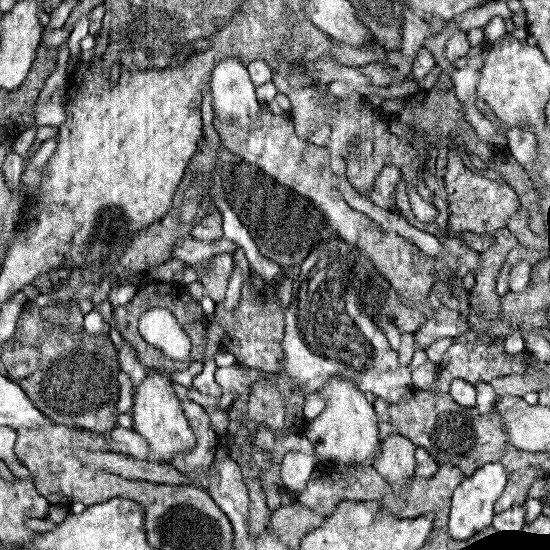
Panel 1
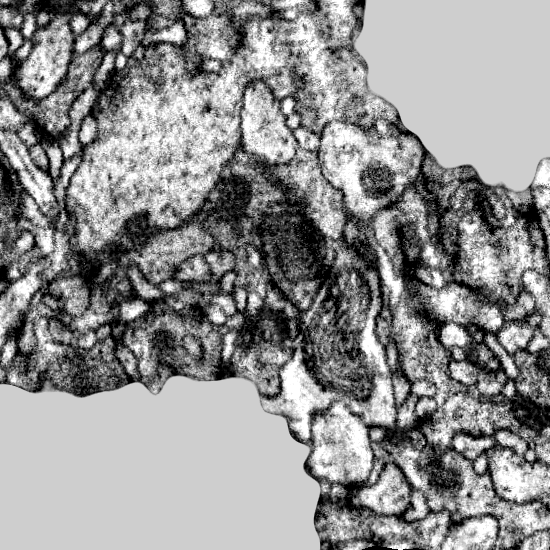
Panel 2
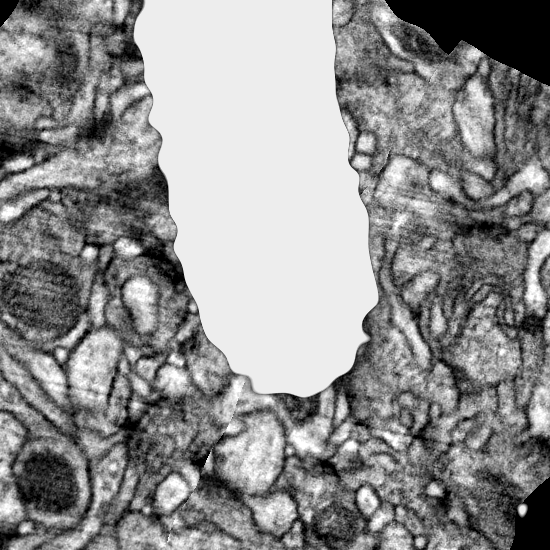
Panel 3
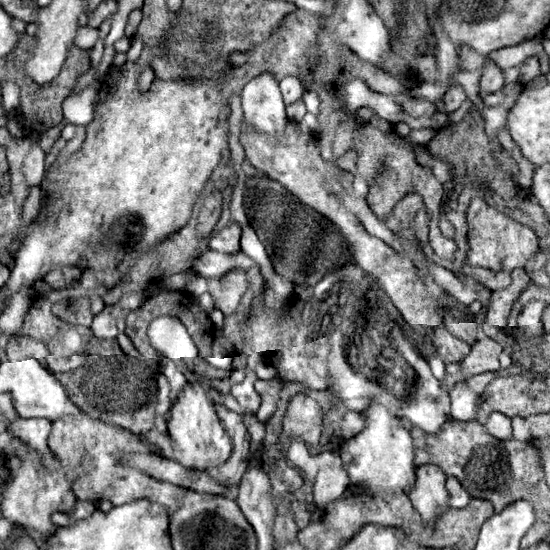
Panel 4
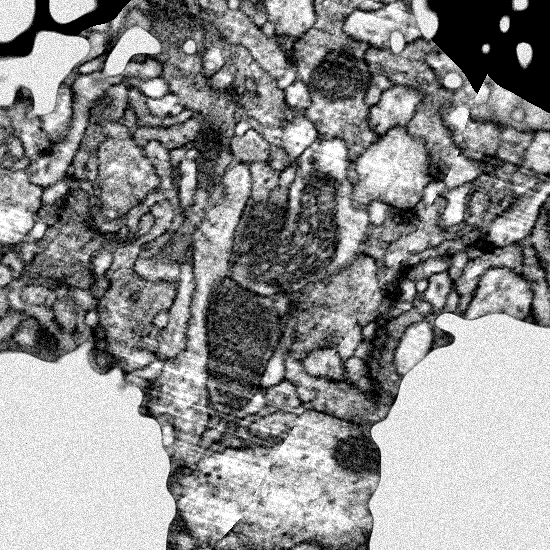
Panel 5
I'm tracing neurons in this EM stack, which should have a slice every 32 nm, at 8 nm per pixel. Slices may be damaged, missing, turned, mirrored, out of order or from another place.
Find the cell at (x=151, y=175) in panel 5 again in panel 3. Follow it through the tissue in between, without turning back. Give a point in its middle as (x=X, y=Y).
(x=482, y=352)

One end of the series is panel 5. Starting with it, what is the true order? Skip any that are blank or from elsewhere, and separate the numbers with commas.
5, 4, 1, 3, 2

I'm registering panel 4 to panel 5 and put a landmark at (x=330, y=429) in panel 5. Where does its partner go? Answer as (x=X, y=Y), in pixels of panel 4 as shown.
(x=160, y=228)

